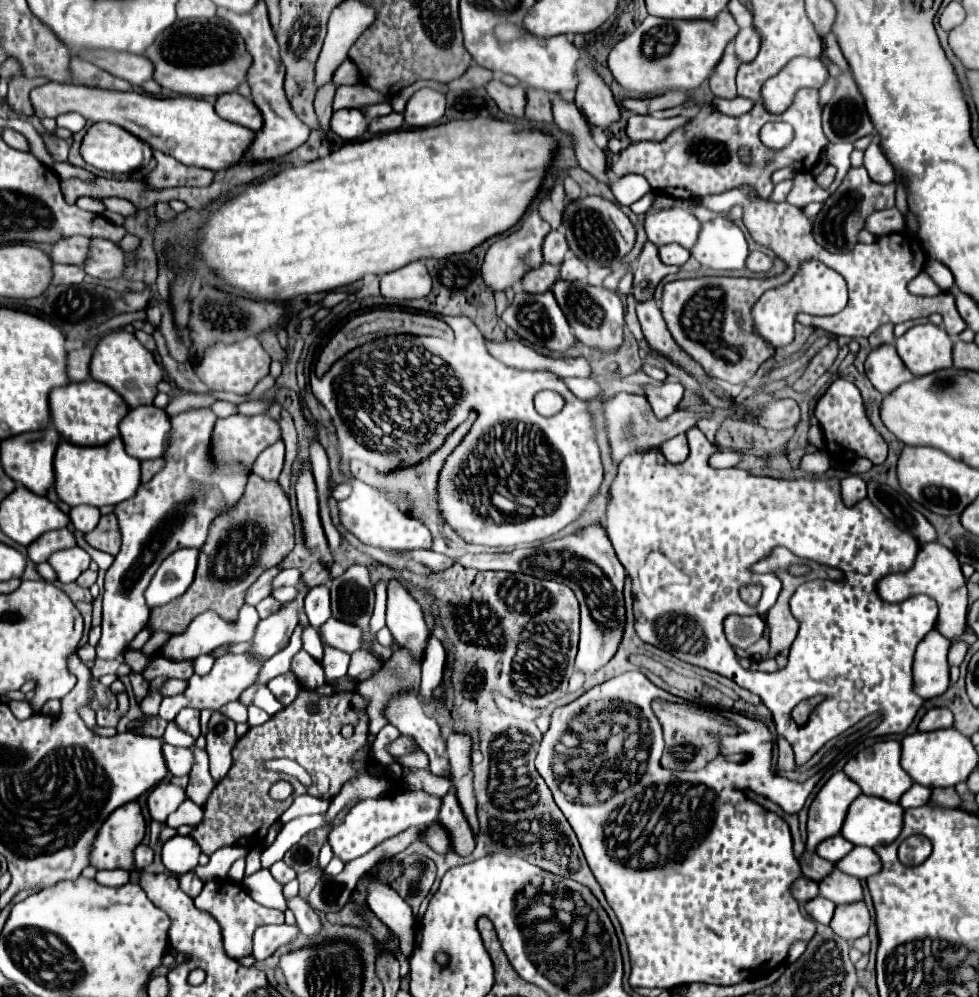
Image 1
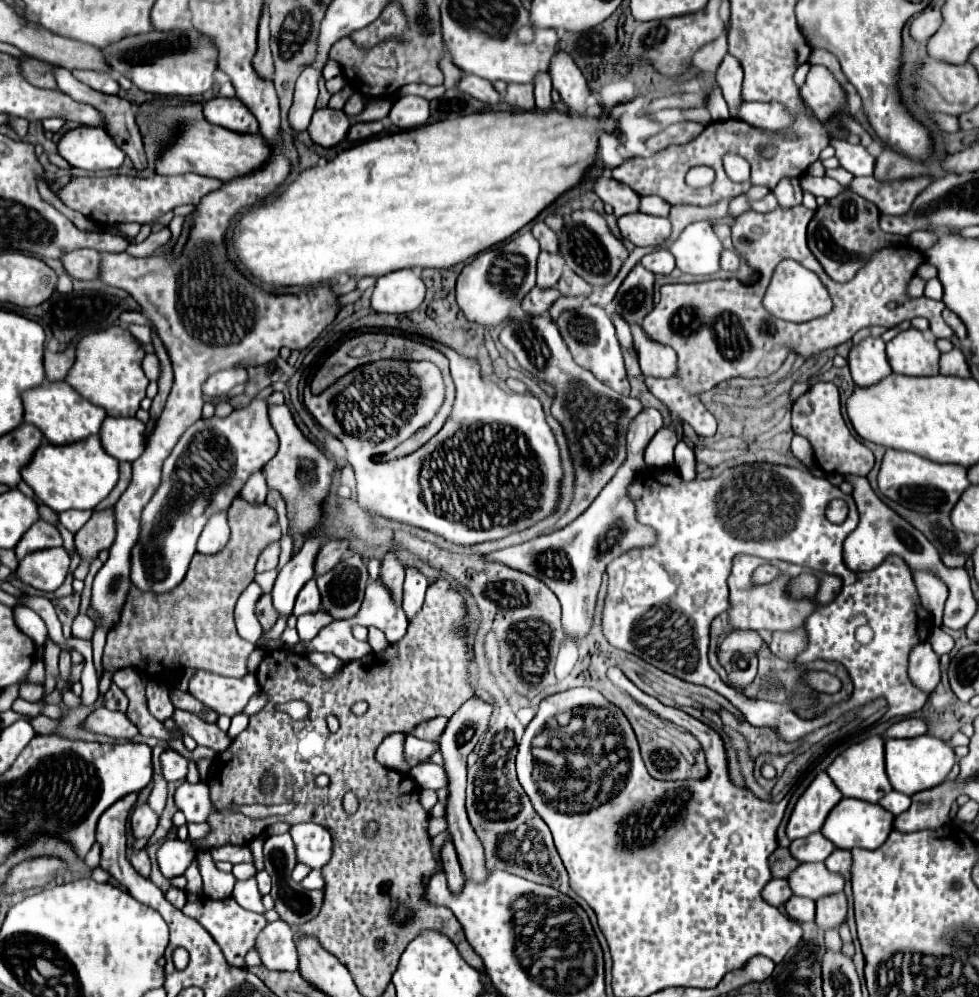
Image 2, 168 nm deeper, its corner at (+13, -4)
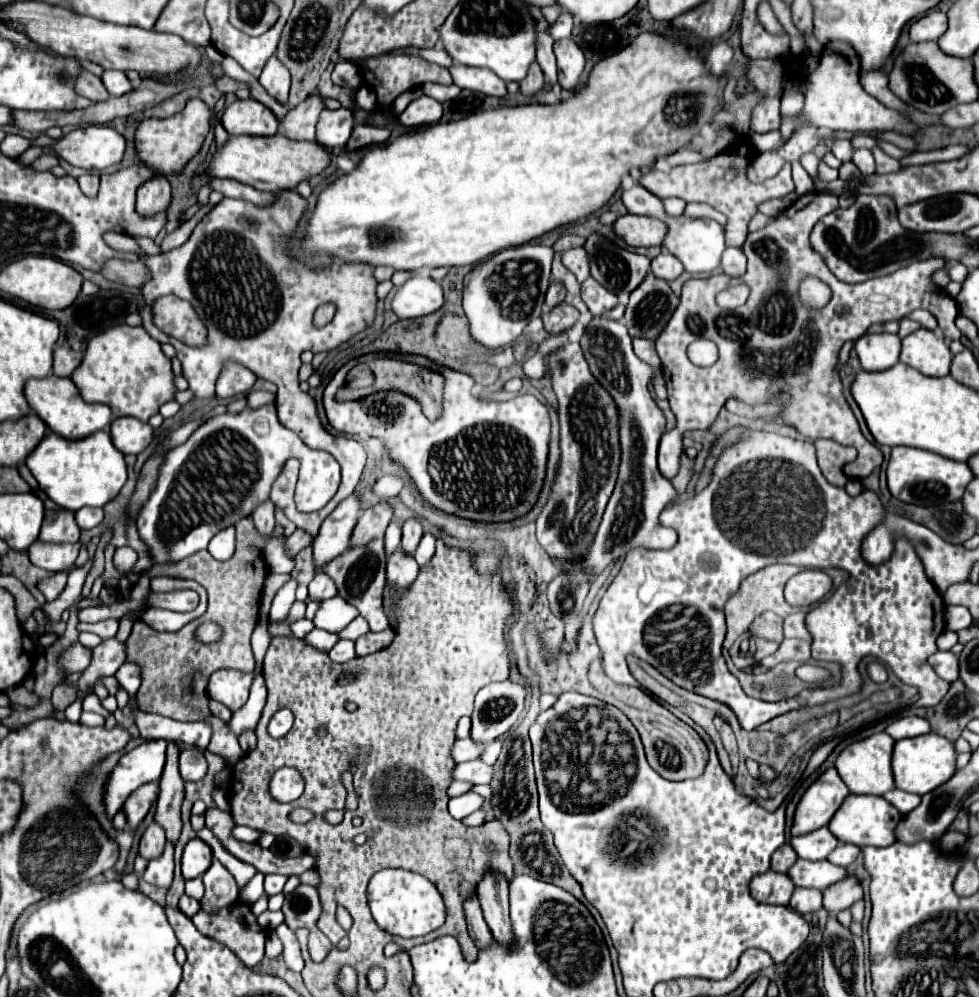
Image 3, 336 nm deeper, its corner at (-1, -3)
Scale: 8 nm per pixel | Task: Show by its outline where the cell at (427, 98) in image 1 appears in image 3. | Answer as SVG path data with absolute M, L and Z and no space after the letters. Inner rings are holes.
M421 95L419 99L411 101L407 105L407 109L399 115L399 123L405 127L431 125L431 123L437 123L441 119L441 115L443 115L441 103L427 97L427 95Z

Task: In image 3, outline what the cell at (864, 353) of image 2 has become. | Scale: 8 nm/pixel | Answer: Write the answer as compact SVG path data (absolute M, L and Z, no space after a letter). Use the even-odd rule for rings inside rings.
M889 333L863 335L855 343L855 351L865 371L887 371L899 361L901 339Z

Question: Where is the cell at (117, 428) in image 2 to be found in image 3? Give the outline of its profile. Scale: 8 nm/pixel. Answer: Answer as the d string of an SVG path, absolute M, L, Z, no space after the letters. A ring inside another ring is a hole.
M117 417L111 423L111 439L123 455L139 455L153 443L153 427L135 417Z

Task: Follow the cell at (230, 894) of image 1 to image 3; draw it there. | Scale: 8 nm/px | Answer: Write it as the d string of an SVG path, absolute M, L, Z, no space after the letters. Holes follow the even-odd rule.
M237 901L233 905L227 905L227 907L219 909L217 913L207 913L207 911L201 909L199 913L195 913L193 923L195 923L195 927L203 935L207 935L207 937L211 937L211 939L227 945L247 967L255 967L255 965L261 963L261 959L265 955L267 931L257 923L257 917L251 913L251 909L249 909L247 903L239 903Z

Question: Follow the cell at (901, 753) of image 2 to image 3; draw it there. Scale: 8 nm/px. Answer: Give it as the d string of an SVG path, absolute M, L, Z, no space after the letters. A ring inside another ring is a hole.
M929 733L929 735L897 741L895 749L893 749L891 765L893 765L893 777L895 777L897 789L925 795L955 775L955 771L957 771L955 763L957 763L957 751L955 751L953 743L941 735Z

